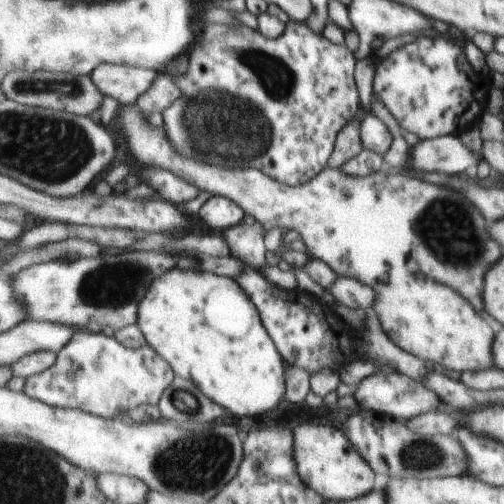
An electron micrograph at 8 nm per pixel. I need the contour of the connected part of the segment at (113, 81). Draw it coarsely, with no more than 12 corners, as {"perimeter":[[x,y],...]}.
{"perimeter":[[103,66],[93,80],[103,95],[129,105],[153,86],[157,74]]}

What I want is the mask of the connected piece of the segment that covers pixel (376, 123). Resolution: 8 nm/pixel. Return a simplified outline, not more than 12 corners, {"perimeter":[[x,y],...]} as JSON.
{"perimeter":[[362,114],[363,150],[383,155],[392,148],[389,129],[376,115]]}

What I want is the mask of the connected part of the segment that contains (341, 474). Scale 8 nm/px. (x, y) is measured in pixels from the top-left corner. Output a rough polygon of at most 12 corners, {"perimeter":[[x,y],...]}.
{"perimeter":[[293,430],[302,480],[326,502],[370,493],[374,472],[345,430]]}

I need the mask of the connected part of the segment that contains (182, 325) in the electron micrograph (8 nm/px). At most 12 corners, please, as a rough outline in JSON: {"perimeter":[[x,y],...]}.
{"perimeter":[[159,278],[137,325],[237,418],[275,410],[286,360],[250,296]]}

